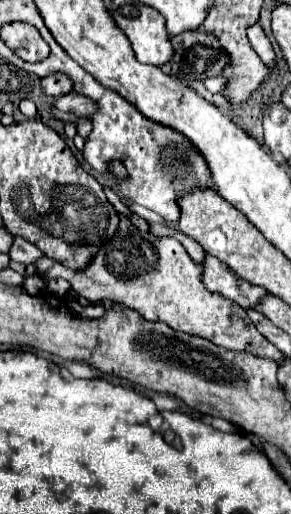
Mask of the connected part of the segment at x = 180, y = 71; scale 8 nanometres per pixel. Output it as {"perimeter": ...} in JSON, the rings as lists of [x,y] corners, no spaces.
{"perimeter":[[[203,30],[181,32],[171,38],[171,44],[175,50],[173,58],[169,60],[171,74],[183,82],[219,76],[229,64],[219,42]]]}

